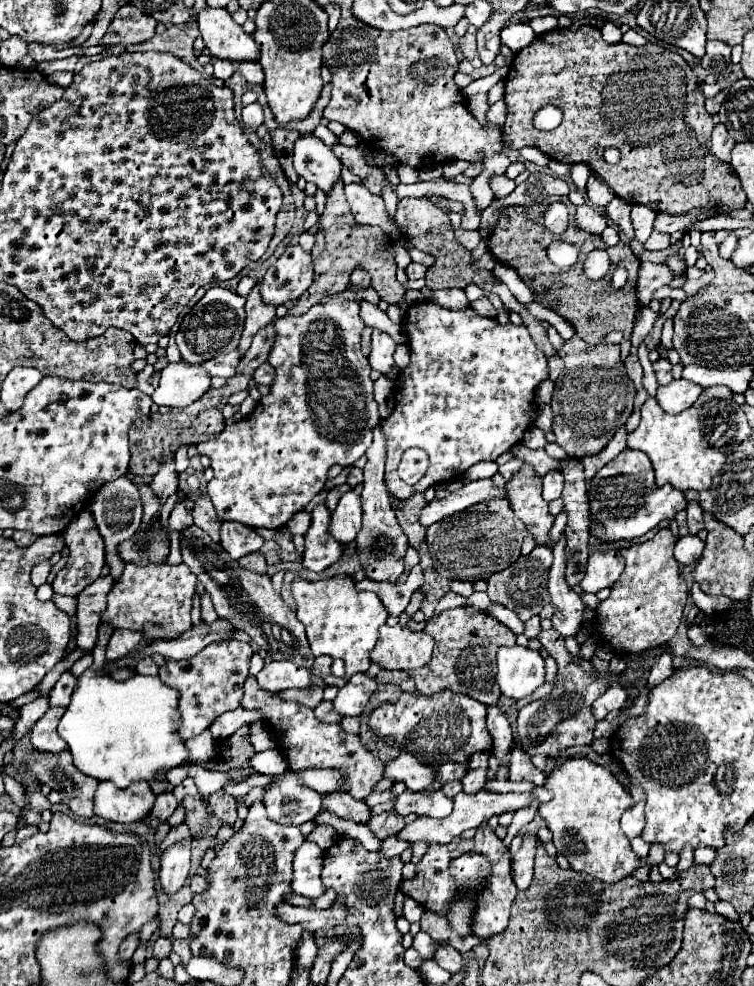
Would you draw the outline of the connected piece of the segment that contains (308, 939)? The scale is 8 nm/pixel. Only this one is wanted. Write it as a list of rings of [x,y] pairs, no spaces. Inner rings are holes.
[[[303,931],[302,941],[296,949],[297,964],[301,965],[307,969],[313,966],[315,957],[317,955],[317,946],[315,940],[313,939],[312,933],[308,931]]]

